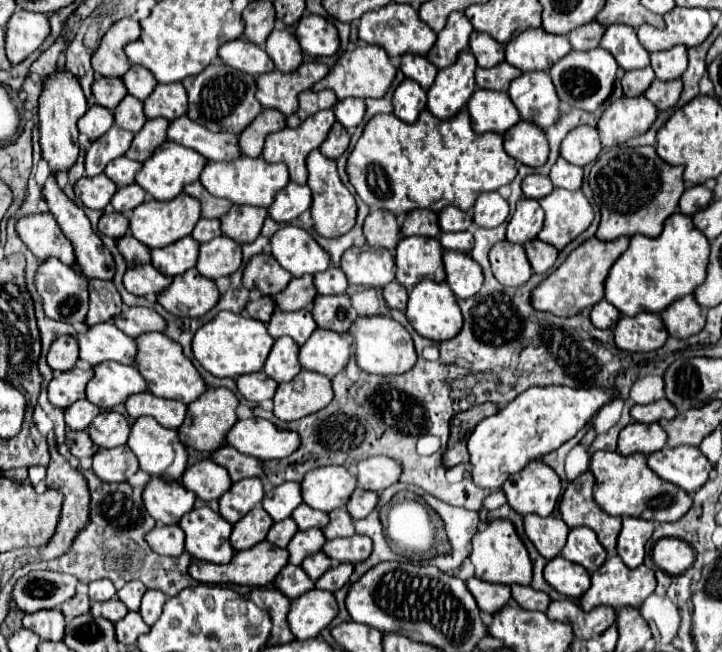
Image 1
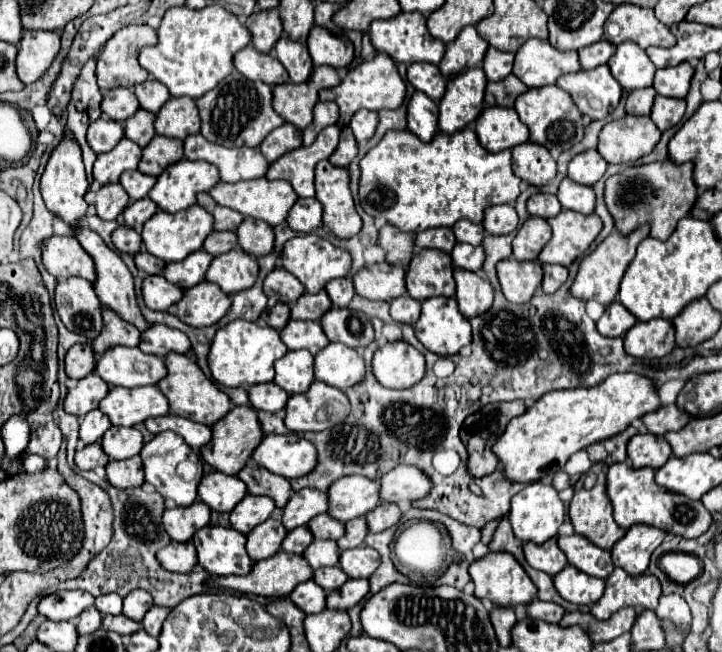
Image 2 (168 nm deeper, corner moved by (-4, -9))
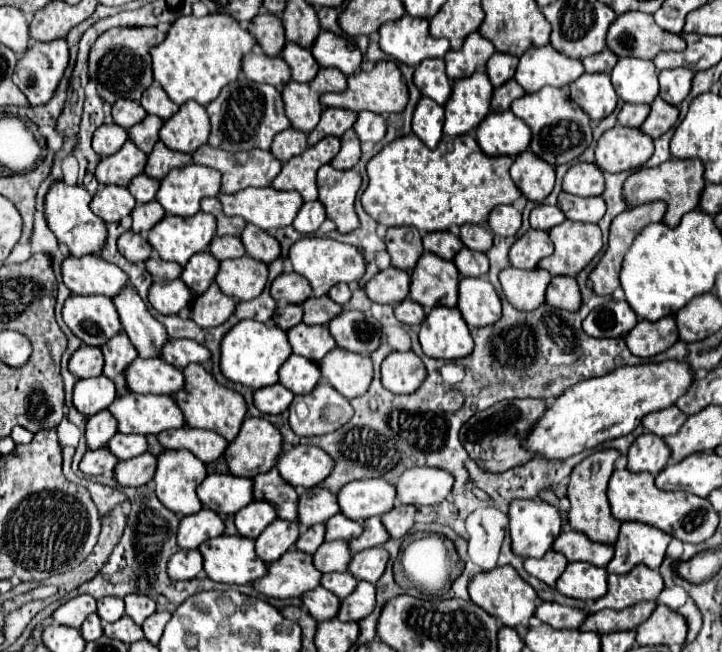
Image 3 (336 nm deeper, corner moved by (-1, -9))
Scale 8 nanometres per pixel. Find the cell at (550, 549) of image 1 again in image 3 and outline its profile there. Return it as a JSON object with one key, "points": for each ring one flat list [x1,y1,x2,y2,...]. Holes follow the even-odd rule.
{"points":[[553,549,543,559,527,559,525,561,527,573,541,579,543,583,547,583,551,587,555,587,557,579,563,575,565,567,567,567,567,559]]}

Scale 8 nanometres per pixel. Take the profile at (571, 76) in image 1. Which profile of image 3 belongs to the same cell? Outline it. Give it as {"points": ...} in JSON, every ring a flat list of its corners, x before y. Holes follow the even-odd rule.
{"points":[[585,73,569,85,569,97,575,101,593,121,601,121,617,107,617,93,609,75]]}

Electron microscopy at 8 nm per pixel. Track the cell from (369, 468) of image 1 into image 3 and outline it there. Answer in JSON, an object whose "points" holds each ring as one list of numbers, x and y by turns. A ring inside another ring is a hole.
{"points":[[433,467,407,469,397,487,399,501,405,505,439,505,453,489,453,475]]}

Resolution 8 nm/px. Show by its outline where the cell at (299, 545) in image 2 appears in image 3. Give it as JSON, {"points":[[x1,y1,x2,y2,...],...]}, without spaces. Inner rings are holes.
{"points":[[317,523,299,537,299,543,295,543,295,547,305,553,315,553,323,541,325,541,325,525]]}

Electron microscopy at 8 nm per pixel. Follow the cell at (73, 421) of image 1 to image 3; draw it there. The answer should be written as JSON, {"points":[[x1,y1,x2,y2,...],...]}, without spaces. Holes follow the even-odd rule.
{"points":[[101,411,87,421,87,445,89,449,101,449,117,433,117,421,109,411]]}

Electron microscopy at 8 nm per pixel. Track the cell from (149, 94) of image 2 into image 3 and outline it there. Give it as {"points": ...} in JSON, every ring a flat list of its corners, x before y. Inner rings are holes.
{"points":[[151,85,151,87,143,93,141,105,145,107,145,111,147,111,149,115,157,115,157,117,161,117,163,121,167,121,169,117,173,117,173,115,179,111,179,107,167,97,165,91,163,91,161,87,157,87,157,85]]}

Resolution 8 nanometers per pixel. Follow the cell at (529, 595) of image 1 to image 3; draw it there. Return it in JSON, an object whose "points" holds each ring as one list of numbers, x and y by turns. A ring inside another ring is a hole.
{"points":[[545,601,537,607,535,617,543,623,549,623,555,629,577,629,583,625,583,621,587,619,589,613,581,611,581,609,573,609,573,607,563,607,559,603,553,601]]}

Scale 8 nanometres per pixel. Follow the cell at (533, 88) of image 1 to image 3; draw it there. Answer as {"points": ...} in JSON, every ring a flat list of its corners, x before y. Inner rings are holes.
{"points":[[543,87,539,93,527,93,523,99,517,99,511,105,511,111,527,123,531,129,531,145,529,149,547,161,549,165,563,165,577,159,593,141,589,115,573,103,563,89]]}

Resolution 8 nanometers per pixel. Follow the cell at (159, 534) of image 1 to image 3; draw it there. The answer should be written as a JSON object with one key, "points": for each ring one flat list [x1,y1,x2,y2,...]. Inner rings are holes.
{"points":[[177,551,169,559,169,577,173,581,191,581,203,571,203,555,199,551]]}

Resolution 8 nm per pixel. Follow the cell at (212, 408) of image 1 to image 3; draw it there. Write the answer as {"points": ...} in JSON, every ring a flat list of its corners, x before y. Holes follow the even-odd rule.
{"points":[[247,417,243,421,243,427,241,427,239,435,235,437,235,441,229,443,229,447,225,451,225,459,227,459,231,473,235,473,239,477,255,477,259,473,271,471,277,465,277,459,283,451,285,451,285,441,273,423,269,423,263,417]]}

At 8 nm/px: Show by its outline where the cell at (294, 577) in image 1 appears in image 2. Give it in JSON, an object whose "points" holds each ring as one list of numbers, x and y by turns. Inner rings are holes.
{"points":[[312,579,300,583,294,587,294,591,290,593,290,599,294,601,294,605,298,605,306,615,310,613,318,613,326,607,326,591,322,587,318,587]]}

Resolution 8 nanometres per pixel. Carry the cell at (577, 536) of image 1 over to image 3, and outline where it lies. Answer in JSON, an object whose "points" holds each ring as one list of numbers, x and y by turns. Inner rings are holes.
{"points":[[563,531,555,539,553,549,569,561,585,561,597,567,605,567,613,559,613,545,593,543,579,531]]}

